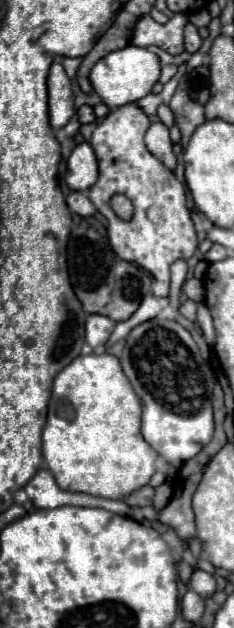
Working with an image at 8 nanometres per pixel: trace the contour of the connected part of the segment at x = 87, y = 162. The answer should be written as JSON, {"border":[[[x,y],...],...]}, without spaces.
{"border":[[[80,143],[68,157],[66,183],[72,191],[86,191],[96,183],[96,179],[98,179],[96,155],[88,143]]]}

